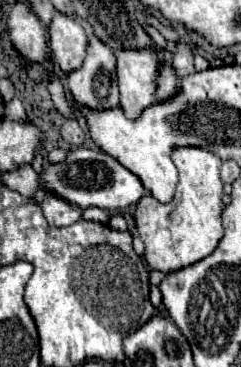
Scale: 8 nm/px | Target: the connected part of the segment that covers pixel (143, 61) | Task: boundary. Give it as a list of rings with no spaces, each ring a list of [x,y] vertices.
[[[116,51],[116,77],[120,87],[120,107],[128,119],[138,119],[140,113],[154,103],[154,75],[158,69],[158,51]]]

